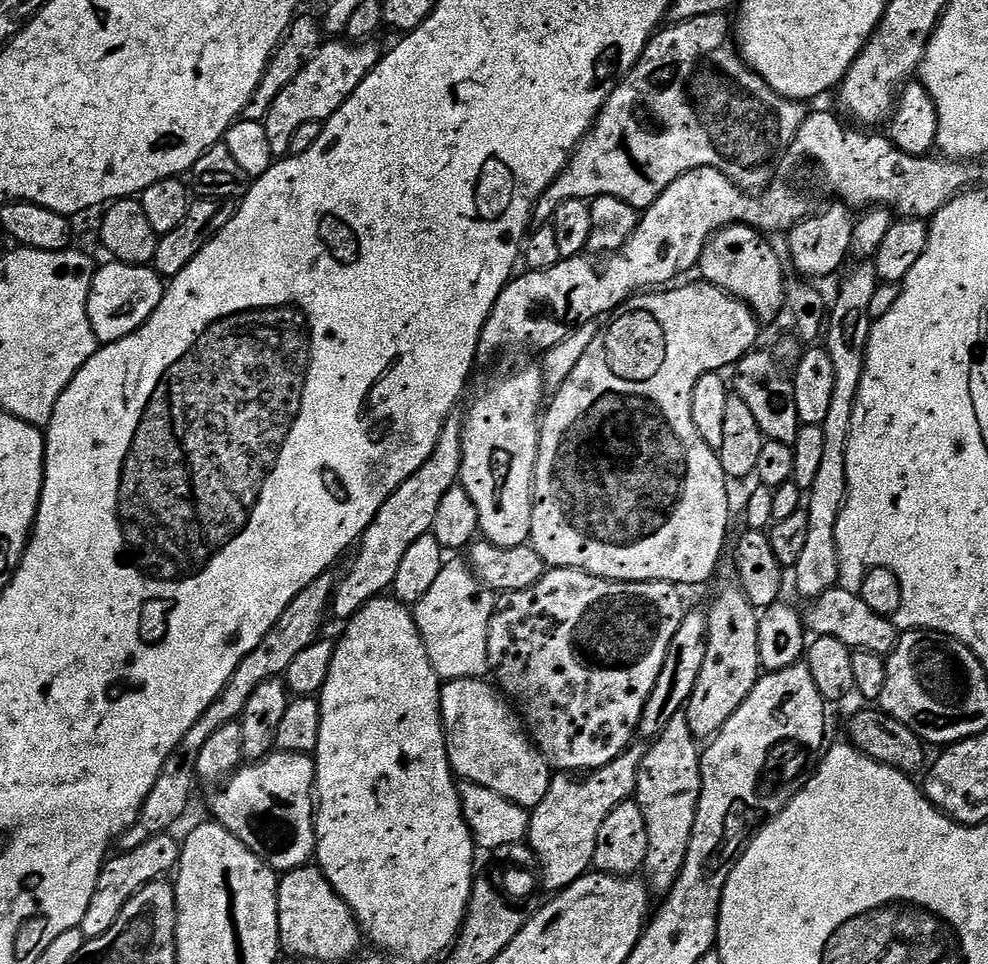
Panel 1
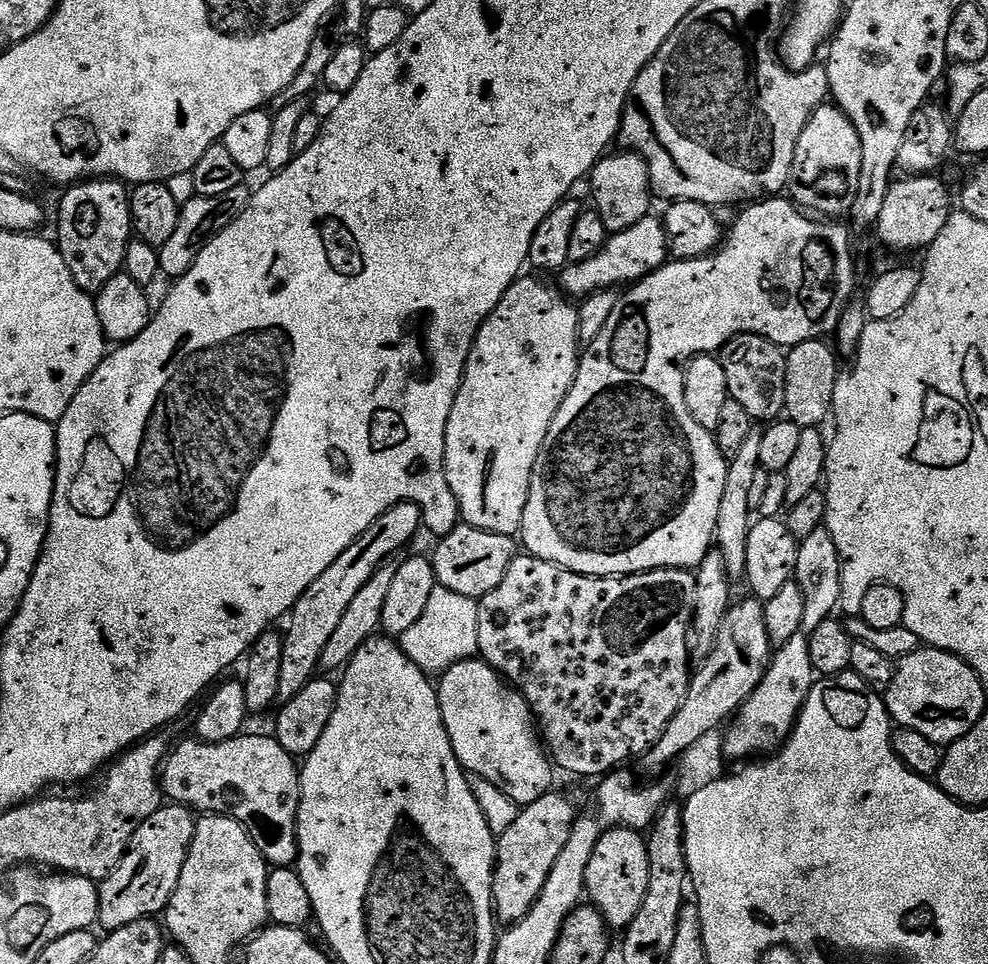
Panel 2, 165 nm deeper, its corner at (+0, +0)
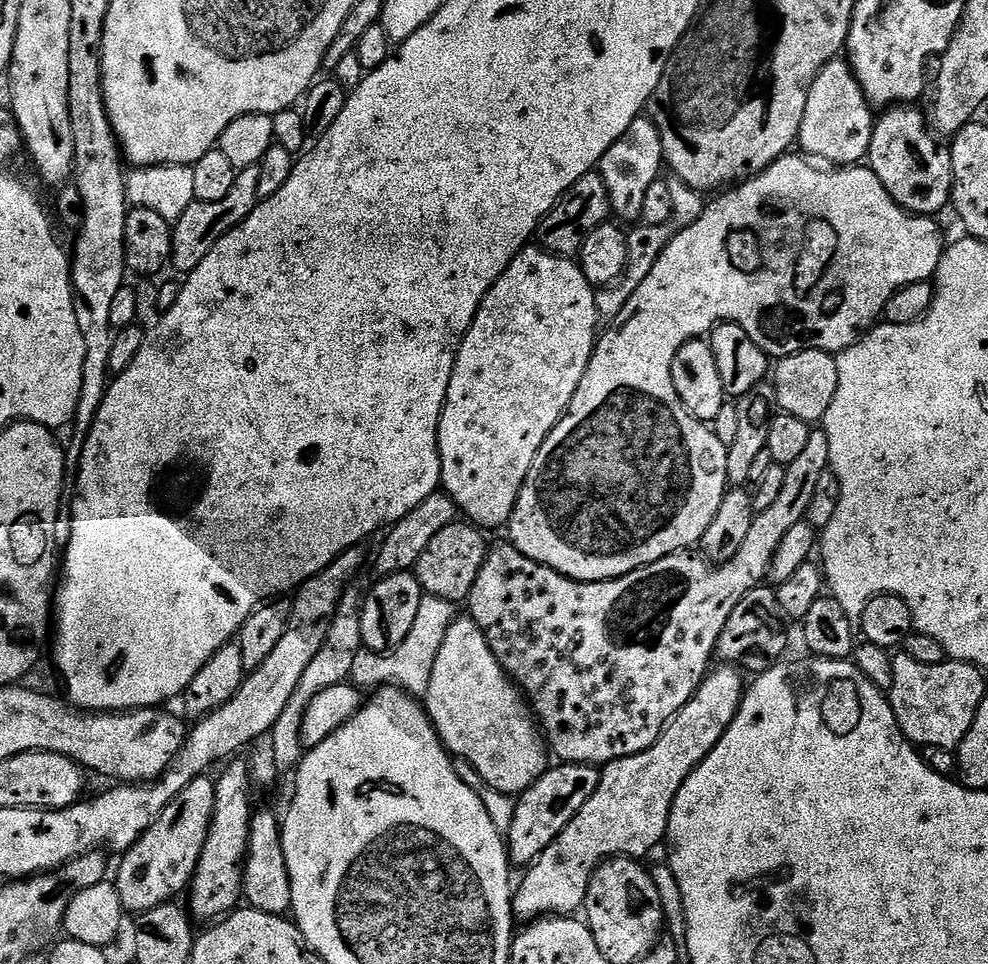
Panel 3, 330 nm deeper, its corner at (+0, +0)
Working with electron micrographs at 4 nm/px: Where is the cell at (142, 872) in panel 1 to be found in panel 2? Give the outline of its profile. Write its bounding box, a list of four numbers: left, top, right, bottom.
[98,803,197,933]

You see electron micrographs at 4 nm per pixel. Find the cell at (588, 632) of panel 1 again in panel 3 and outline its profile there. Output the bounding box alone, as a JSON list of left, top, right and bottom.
[466,430,830,766]

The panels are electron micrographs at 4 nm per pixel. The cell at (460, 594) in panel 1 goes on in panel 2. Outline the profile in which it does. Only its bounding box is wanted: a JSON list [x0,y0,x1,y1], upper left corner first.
[398,586,479,677]

